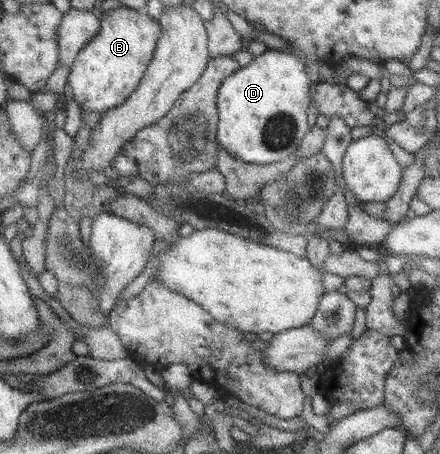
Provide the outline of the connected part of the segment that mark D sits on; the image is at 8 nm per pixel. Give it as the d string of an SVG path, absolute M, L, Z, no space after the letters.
M258 48L251 63L228 75L218 89L216 141L231 155L247 163L282 162L295 153L310 130L307 117L312 86L299 56Z

